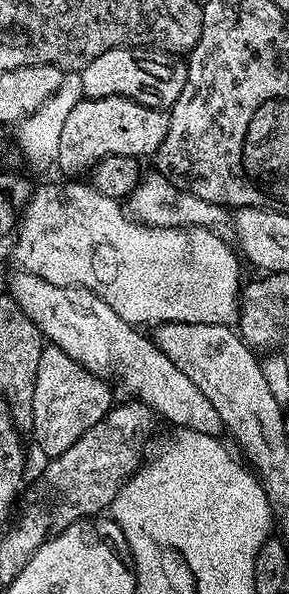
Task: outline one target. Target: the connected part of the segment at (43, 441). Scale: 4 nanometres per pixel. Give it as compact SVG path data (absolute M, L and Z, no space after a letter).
M46 344L43 355L39 359L39 375L35 375L35 407L33 408L33 431L32 440L37 440L37 445L46 453L46 458L52 459L63 455L63 451L67 451L67 447L71 447L71 443L75 443L75 439L79 439L87 431L91 431L91 427L95 427L95 423L99 423L99 419L103 419L108 415L109 410L115 404L113 393L109 390L110 382L104 377L96 377L91 371L84 369L79 363L75 363L75 359L71 359L57 345Z

